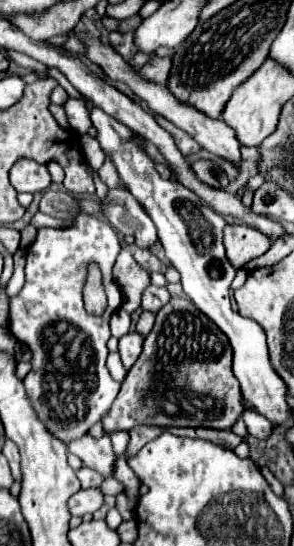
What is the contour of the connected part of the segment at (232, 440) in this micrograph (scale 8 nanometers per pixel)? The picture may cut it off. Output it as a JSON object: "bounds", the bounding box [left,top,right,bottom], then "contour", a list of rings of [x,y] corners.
{"bounds":[202,429,244,449],"contour":[[[202,429],[202,439],[208,439],[226,449],[234,449],[238,443],[244,441],[242,437],[234,435],[232,431],[214,431],[214,429]]]}

